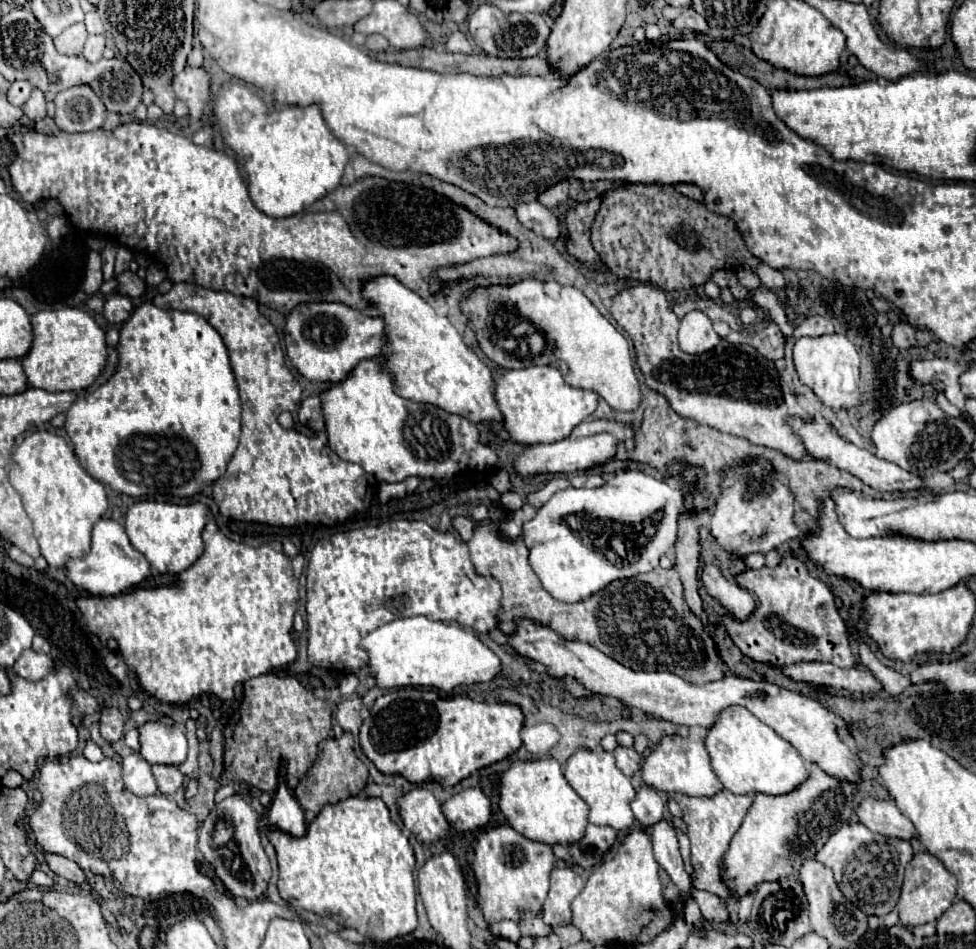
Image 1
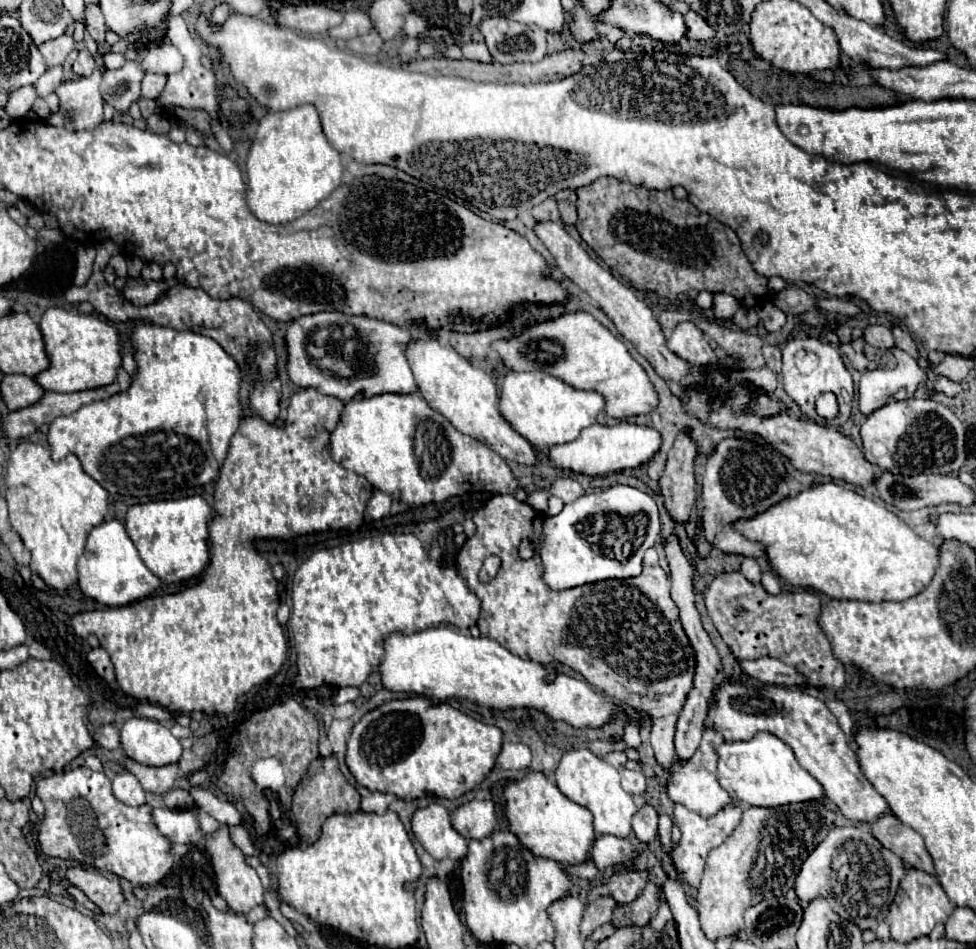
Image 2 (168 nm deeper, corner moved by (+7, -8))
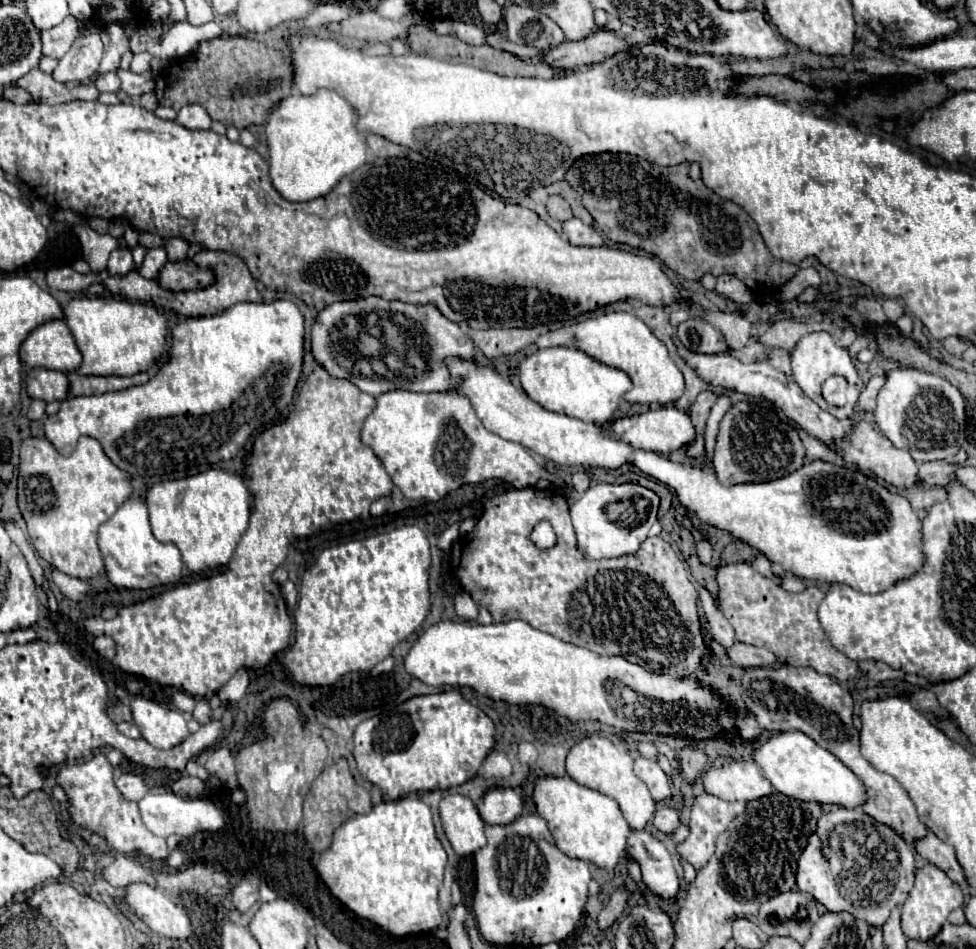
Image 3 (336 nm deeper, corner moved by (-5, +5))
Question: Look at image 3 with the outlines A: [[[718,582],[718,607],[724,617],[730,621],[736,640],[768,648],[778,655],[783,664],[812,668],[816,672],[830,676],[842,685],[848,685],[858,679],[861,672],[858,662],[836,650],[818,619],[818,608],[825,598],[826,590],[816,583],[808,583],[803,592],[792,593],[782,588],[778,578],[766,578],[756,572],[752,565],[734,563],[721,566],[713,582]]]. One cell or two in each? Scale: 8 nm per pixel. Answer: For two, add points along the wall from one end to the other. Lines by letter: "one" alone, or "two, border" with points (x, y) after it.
A: one

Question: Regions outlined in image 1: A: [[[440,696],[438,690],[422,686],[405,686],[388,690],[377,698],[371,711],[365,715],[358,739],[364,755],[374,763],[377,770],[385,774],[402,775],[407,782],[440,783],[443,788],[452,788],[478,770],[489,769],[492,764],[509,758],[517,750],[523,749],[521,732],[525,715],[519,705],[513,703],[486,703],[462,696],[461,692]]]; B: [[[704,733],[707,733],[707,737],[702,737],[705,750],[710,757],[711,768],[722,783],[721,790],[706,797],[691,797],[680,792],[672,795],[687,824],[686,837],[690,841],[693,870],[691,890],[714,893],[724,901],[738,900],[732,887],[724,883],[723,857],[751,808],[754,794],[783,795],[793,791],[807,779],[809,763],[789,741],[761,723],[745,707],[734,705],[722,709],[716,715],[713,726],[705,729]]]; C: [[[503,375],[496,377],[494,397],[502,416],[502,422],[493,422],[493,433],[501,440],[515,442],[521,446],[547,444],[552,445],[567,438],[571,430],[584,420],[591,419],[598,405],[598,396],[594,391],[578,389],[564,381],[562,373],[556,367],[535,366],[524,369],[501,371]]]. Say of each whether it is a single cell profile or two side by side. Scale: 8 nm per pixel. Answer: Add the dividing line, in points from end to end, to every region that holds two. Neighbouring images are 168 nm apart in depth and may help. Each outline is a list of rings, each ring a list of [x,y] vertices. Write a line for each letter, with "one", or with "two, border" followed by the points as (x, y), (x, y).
A: one
B: two, border (722, 788), (734, 794), (753, 794)
C: one

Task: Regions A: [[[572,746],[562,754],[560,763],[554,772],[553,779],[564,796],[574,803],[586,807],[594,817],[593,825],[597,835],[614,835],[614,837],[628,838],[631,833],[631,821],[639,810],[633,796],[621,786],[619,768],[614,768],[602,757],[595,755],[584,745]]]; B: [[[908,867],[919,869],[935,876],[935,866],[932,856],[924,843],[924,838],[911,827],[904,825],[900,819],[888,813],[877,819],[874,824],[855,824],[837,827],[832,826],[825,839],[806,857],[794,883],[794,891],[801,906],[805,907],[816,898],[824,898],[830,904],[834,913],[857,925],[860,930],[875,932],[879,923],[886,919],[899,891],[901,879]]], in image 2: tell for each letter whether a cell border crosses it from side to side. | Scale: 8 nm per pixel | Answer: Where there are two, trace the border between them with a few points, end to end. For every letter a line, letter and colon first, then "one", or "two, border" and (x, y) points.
A: one
B: two, border (870, 825), (870, 832), (875, 838), (883, 846), (889, 848), (907, 867)

